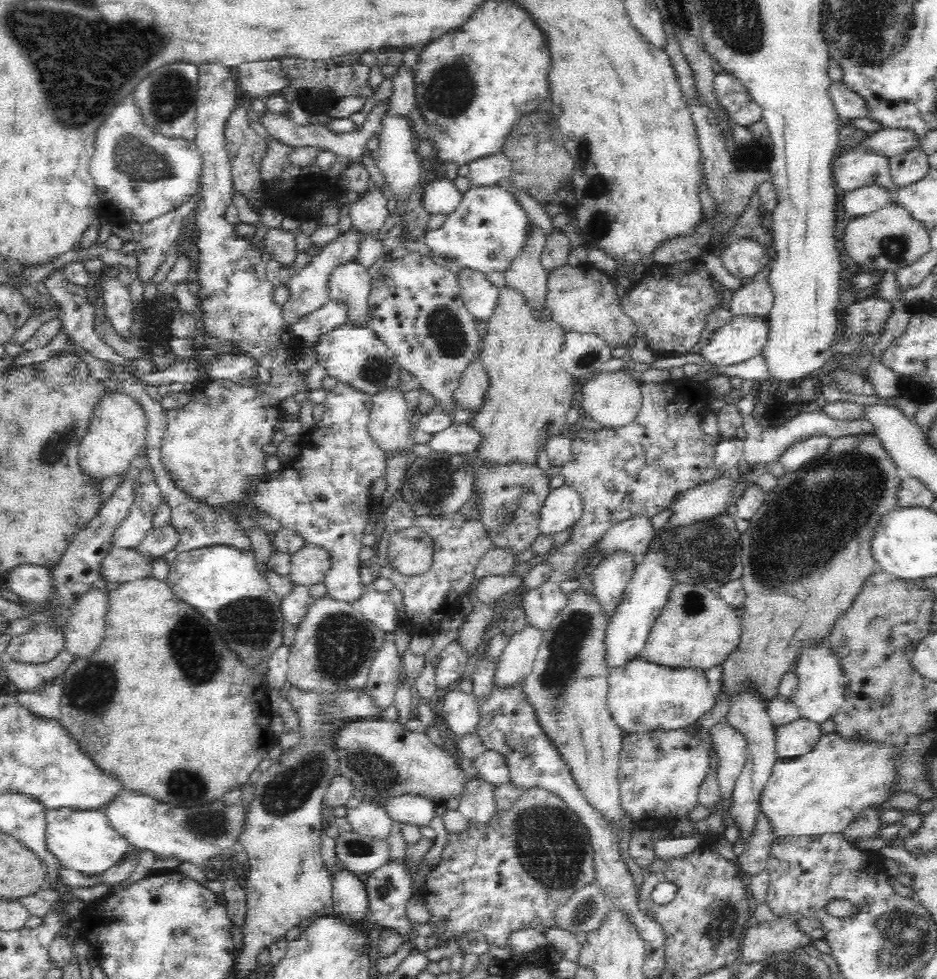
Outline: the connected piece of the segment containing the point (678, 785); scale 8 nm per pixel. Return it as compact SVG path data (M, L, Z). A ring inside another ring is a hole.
M688 725L677 729L660 729L629 733L623 738L619 756L618 781L620 802L634 822L640 818L655 818L662 808L681 820L698 805L700 786L706 780L712 764L712 735L704 728Z

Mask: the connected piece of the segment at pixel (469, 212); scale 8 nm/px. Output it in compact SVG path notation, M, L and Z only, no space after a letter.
M474 185L463 195L460 205L448 215L441 228L424 234L423 241L436 255L453 260L457 266L490 272L505 272L520 247L524 246L529 220L518 200L499 185Z

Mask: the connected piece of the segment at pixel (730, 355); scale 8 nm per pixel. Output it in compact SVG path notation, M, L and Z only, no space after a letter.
M734 315L729 324L713 331L700 354L716 366L736 366L761 356L769 332L768 316Z

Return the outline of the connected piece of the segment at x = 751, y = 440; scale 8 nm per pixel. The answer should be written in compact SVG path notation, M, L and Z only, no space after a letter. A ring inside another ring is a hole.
M824 411L801 412L794 416L786 424L764 430L764 427L752 420L752 416L744 416L744 430L746 430L746 438L743 440L743 453L739 466L745 472L756 471L759 473L762 467L774 460L779 460L785 450L793 446L796 442L807 440L814 436L826 436L830 439L839 439L844 436L852 436L857 433L870 433L872 436L874 432L871 426L863 420L863 418L846 422L844 420L834 420L830 418Z

